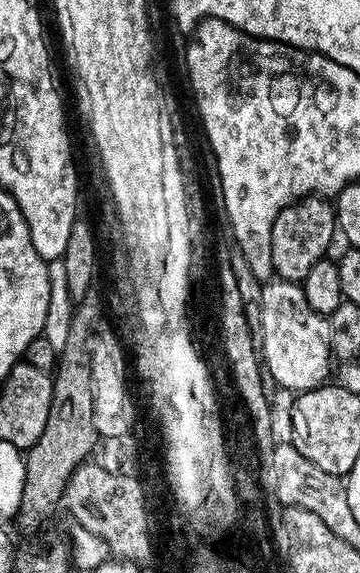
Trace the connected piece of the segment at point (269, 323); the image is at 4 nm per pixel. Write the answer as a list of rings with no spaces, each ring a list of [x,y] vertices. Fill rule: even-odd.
[[[274,278],[261,291],[261,331],[259,327],[259,354],[268,378],[292,393],[310,391],[322,386],[329,375],[332,333],[330,320],[317,315],[307,305],[304,286]]]

